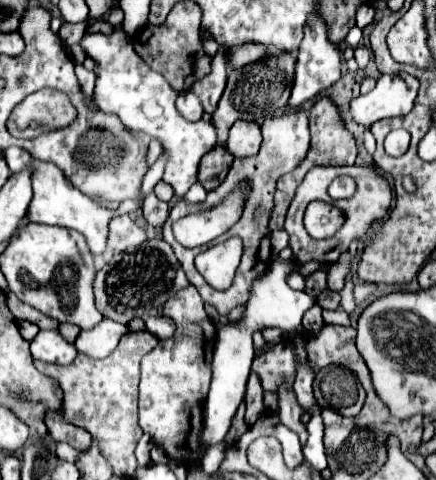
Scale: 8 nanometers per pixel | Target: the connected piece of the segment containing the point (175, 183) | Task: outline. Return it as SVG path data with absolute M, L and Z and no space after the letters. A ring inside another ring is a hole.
M115 28L113 34L85 34L81 48L97 62L95 98L99 108L105 112L115 112L129 130L145 132L151 138L159 138L163 142L163 148L169 152L163 180L173 186L177 198L183 198L197 182L201 158L215 146L215 126L203 120L187 122L183 116L179 116L175 108L175 98L179 92L175 92L161 74L153 72L141 60L141 56L137 56L131 38L123 30Z

